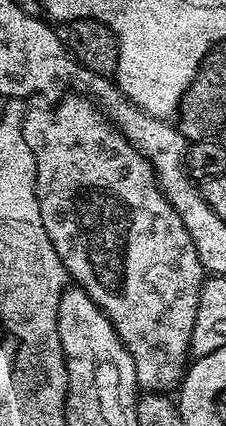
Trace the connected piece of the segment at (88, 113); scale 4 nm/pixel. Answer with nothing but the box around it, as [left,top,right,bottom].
[20,92,204,391]

